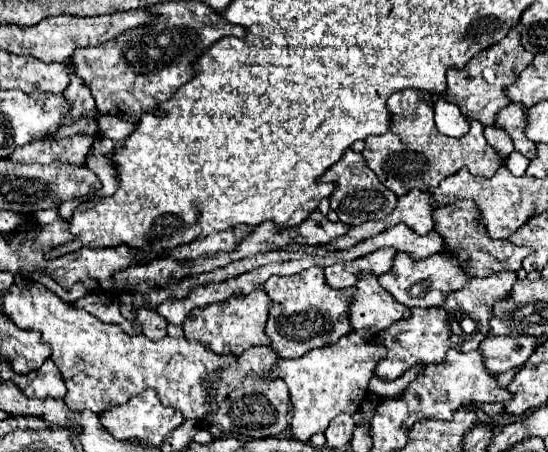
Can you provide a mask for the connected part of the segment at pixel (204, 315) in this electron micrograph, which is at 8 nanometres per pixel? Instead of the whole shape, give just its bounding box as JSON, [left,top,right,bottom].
[182,288,272,356]

